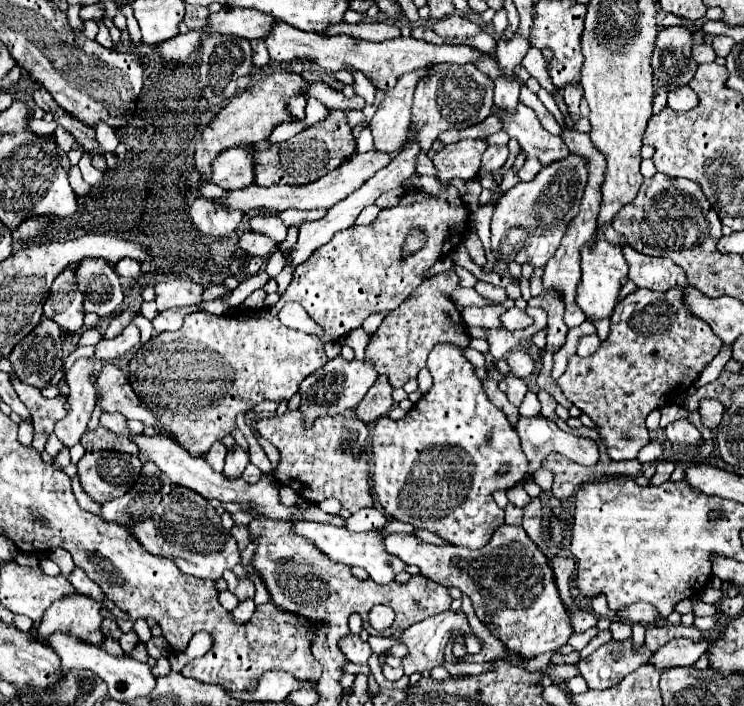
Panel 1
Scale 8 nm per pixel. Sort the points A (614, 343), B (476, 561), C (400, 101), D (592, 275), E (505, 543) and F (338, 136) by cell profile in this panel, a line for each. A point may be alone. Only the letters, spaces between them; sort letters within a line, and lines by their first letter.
A
B E
C
D
F

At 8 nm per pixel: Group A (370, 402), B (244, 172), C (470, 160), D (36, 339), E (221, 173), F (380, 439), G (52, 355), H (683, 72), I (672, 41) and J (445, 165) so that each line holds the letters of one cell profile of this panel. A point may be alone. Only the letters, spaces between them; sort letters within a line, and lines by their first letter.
A
B E
C J
D G
F
H I

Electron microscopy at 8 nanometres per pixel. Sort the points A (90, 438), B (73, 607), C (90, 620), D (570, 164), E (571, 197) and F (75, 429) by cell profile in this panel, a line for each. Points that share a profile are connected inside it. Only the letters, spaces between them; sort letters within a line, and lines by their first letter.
A
B C
D E
F

